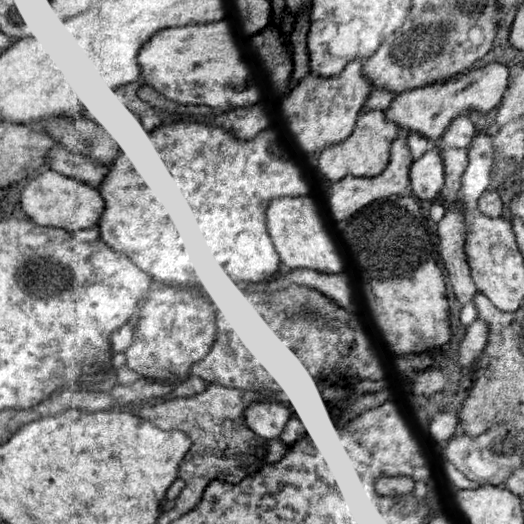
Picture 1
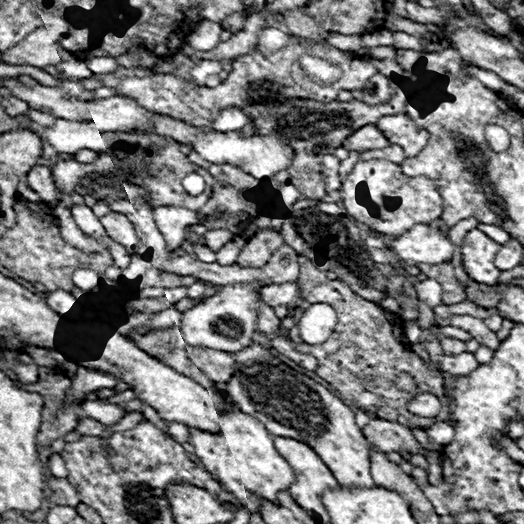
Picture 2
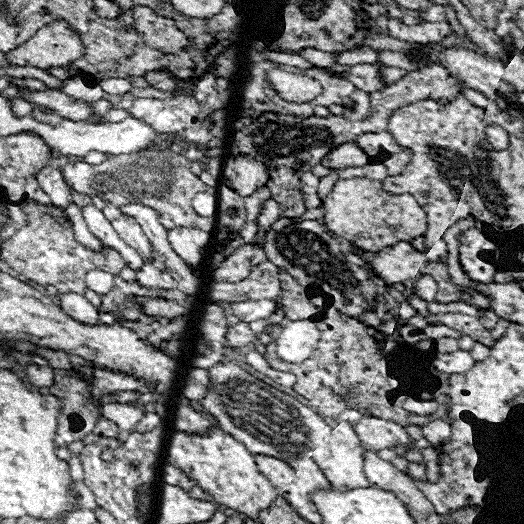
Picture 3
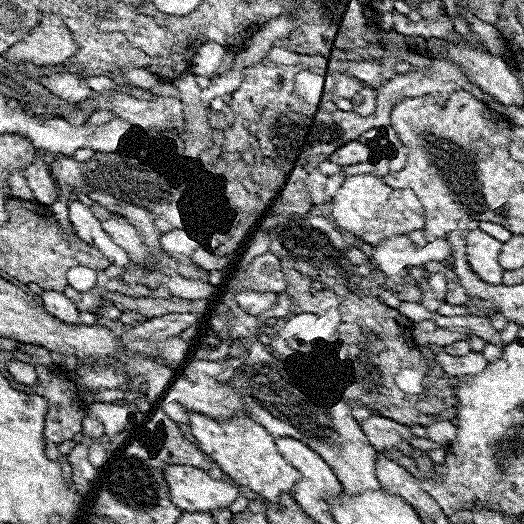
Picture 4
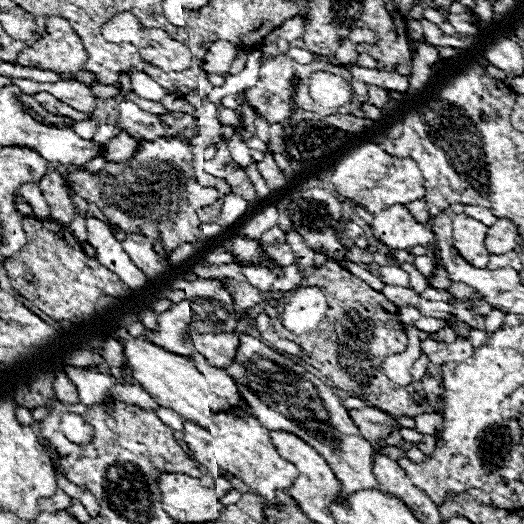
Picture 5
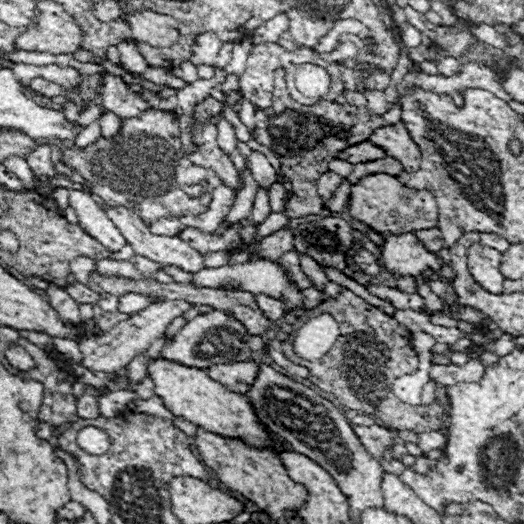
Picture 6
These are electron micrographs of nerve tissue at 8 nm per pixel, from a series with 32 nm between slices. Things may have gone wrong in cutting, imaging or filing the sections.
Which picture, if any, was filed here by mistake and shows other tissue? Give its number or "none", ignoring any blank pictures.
1

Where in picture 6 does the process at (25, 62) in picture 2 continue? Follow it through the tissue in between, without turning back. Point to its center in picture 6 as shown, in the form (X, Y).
(56, 32)

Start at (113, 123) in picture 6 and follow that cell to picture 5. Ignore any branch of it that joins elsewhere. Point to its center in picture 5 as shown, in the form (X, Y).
(118, 150)

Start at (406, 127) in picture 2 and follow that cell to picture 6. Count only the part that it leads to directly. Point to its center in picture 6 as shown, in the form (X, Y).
(398, 144)

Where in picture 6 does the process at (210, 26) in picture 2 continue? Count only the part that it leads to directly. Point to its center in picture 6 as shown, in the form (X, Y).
(205, 51)

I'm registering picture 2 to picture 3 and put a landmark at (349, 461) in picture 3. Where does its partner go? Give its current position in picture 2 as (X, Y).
(357, 463)

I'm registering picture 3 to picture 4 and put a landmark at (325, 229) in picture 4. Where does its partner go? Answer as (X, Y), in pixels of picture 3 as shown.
(319, 233)

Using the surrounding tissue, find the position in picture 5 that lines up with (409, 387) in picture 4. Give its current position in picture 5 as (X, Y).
(398, 376)

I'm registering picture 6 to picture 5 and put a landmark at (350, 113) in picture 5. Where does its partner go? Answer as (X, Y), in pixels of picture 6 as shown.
(335, 102)

